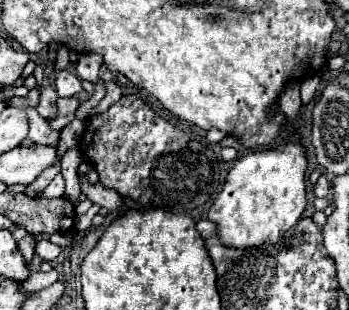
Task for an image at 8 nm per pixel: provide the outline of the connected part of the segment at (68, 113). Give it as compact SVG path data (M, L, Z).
M58 98L58 118L50 120L48 124L54 130L62 130L66 124L70 124L74 120L78 106L80 106L78 98Z

